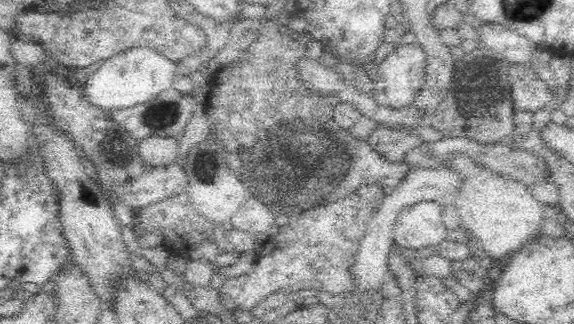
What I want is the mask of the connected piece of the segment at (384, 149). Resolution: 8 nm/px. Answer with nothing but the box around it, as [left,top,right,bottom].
[365,125,424,162]

